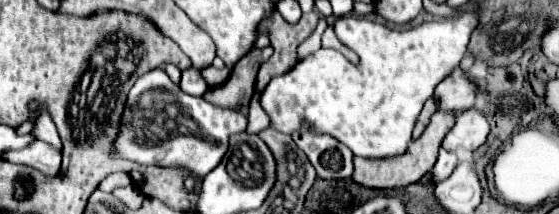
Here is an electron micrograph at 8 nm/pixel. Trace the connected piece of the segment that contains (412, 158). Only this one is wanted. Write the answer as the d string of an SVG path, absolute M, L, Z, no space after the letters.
M437 110L433 116L431 116L431 122L427 124L425 132L421 134L419 140L413 140L407 148L405 154L401 156L395 156L395 158L383 158L383 160L367 160L367 158L359 158L355 156L353 158L353 164L355 164L355 170L353 170L353 180L365 188L379 188L379 190L387 190L387 188L399 188L399 186L407 186L407 184L413 184L415 180L423 178L435 164L437 160L437 150L441 146L441 140L445 138L445 134L451 130L455 122L455 114L453 112L441 112Z

